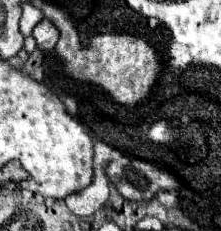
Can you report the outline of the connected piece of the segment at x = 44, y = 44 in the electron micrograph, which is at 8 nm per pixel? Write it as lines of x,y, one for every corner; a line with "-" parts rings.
43,19
35,29
33,29
33,37
37,41
37,47
41,51
53,51
57,39
59,39
59,31
53,27
53,23
49,19

